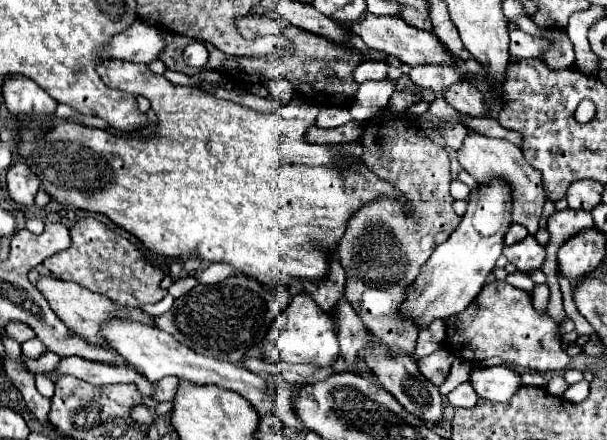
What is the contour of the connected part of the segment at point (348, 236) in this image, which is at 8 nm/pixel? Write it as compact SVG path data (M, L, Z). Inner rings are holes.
M385 108L377 118L363 122L361 130L363 130L363 134L361 134L363 154L359 160L373 174L377 174L381 180L385 180L387 184L397 188L405 200L401 200L399 196L379 196L373 202L369 202L365 208L357 210L351 216L351 220L347 222L345 234L341 236L341 240L337 244L339 262L347 274L345 298L349 300L353 310L361 316L367 330L373 336L377 336L381 342L385 342L393 350L393 354L397 354L397 352L413 354L419 330L415 328L415 324L409 318L405 318L401 314L401 304L405 302L407 288L419 276L421 266L427 262L427 258L433 254L433 250L451 236L451 232L461 222L461 218L451 208L453 196L449 192L449 186L451 186L449 154L443 146L433 144L429 138L421 136L423 126L415 116L411 116L409 110L395 114L395 110ZM403 204L409 204L411 212L405 212Z

